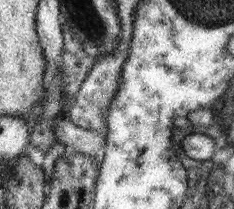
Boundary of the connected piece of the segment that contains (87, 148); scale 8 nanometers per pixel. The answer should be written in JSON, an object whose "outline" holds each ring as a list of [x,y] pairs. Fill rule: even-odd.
{"outline":[[[67,116],[56,119],[52,130],[58,141],[66,147],[92,158],[101,157],[102,145],[105,145],[107,132],[80,128],[72,120],[67,121]]]}

